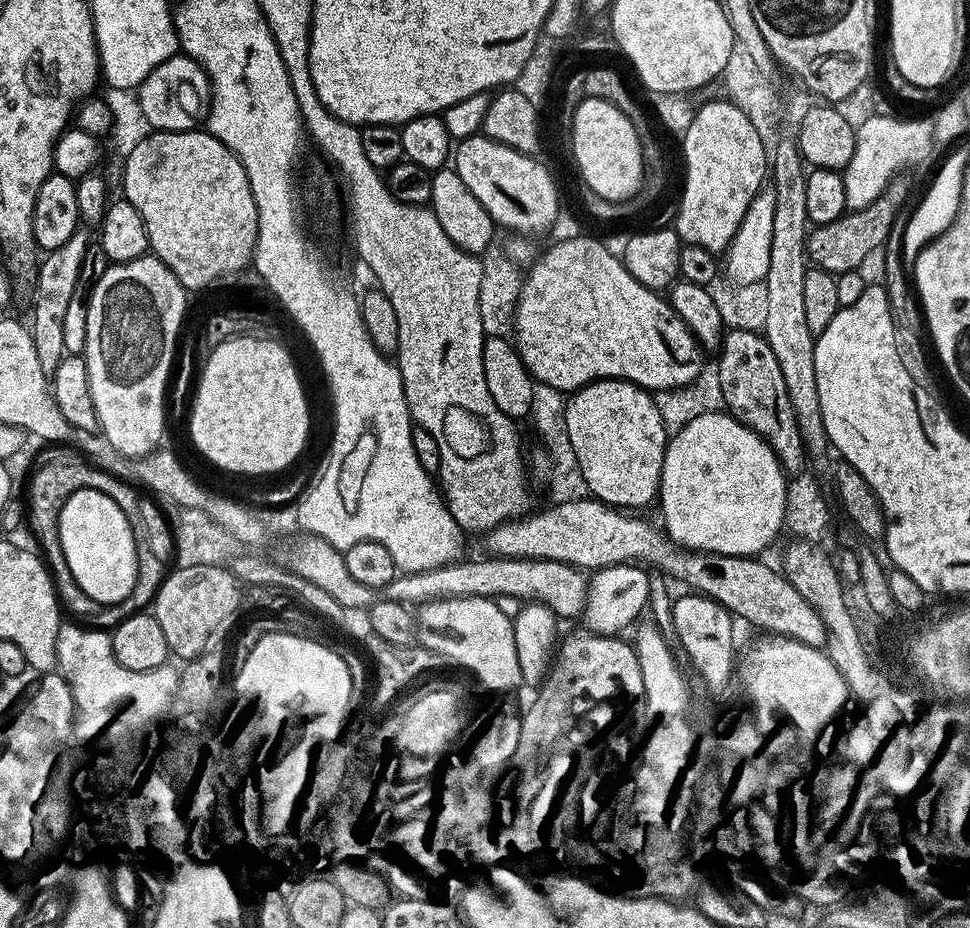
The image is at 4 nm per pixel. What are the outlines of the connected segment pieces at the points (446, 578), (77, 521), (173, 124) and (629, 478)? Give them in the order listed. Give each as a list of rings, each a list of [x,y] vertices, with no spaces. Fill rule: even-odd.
[[[487,558],[488,560],[464,560],[444,564],[429,572],[409,572],[397,575],[396,581],[388,585],[389,600],[401,602],[427,602],[450,596],[486,596],[499,598],[513,596],[521,602],[546,605],[558,618],[579,617],[584,610],[584,597],[588,594],[586,576],[581,569],[557,560],[509,560]]]
[[[78,490],[66,498],[60,515],[60,545],[66,554],[66,562],[82,589],[98,606],[123,605],[136,585],[136,547],[134,534],[126,514],[106,494],[98,490]]]
[[[177,54],[171,56],[162,66],[140,83],[139,99],[142,114],[145,115],[149,129],[162,132],[191,132],[196,124],[205,119],[206,109],[210,104],[210,85],[208,76],[196,60]]]
[[[595,380],[584,388],[577,388],[566,401],[566,429],[589,493],[603,504],[620,510],[640,508],[651,500],[653,503],[660,490],[662,462],[670,439],[653,393],[629,380]]]

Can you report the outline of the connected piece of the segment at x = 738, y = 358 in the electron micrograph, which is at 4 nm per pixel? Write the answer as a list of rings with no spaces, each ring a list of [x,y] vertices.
[[[734,329],[723,333],[719,344],[720,361],[714,364],[722,388],[724,408],[752,432],[757,432],[768,443],[780,460],[785,473],[795,474],[805,467],[806,453],[796,425],[794,410],[787,396],[786,382],[782,379],[782,366],[770,350],[767,336],[759,331]]]

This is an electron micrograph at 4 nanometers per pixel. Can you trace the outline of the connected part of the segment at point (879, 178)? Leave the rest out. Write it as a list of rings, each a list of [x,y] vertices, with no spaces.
[[[875,114],[856,129],[854,158],[842,169],[848,208],[870,206],[887,188],[887,184],[903,173],[907,164],[924,160],[934,150],[932,120],[895,120],[892,116]]]

